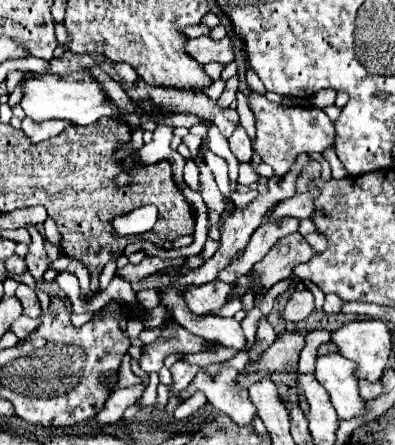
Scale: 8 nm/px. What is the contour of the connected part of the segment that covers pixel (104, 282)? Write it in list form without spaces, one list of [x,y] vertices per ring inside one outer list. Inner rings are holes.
[[[112,260],[106,264],[101,273],[101,286],[99,288],[99,291],[102,291],[107,288],[110,281],[115,275],[116,268],[117,268],[116,260]]]

